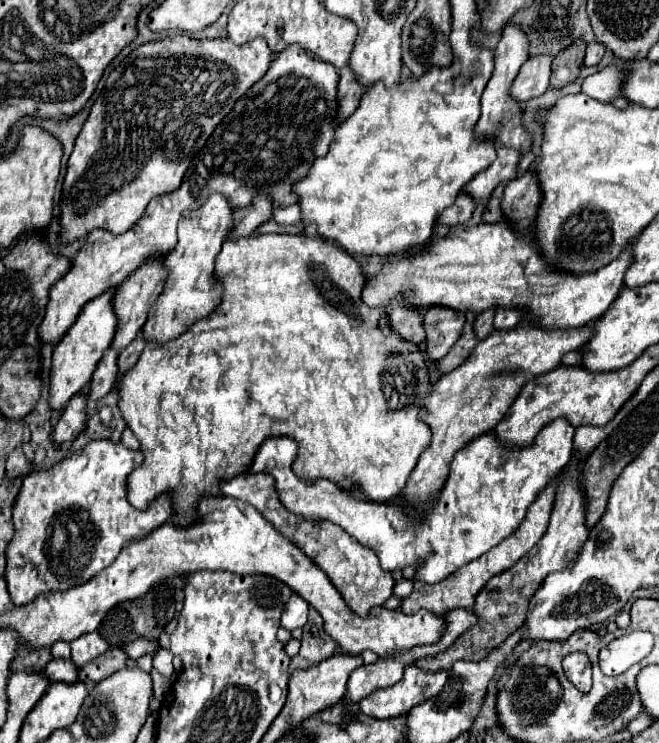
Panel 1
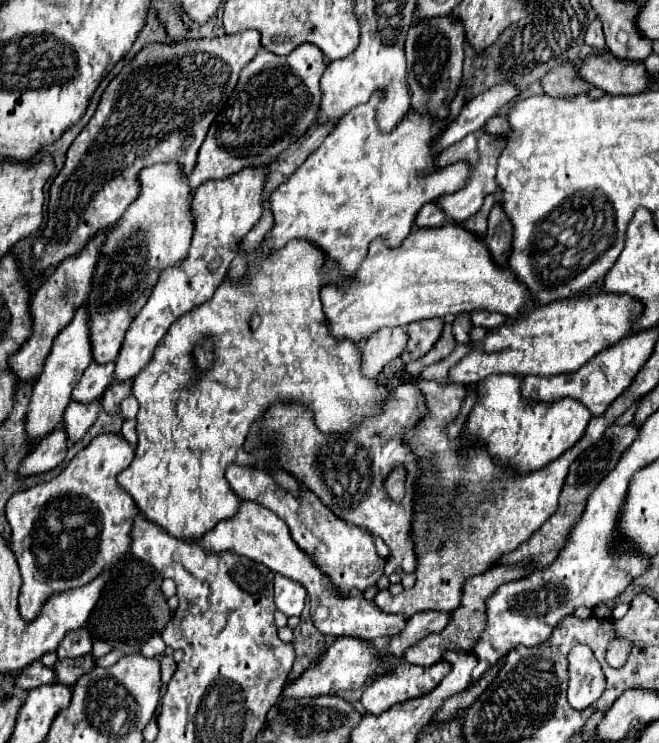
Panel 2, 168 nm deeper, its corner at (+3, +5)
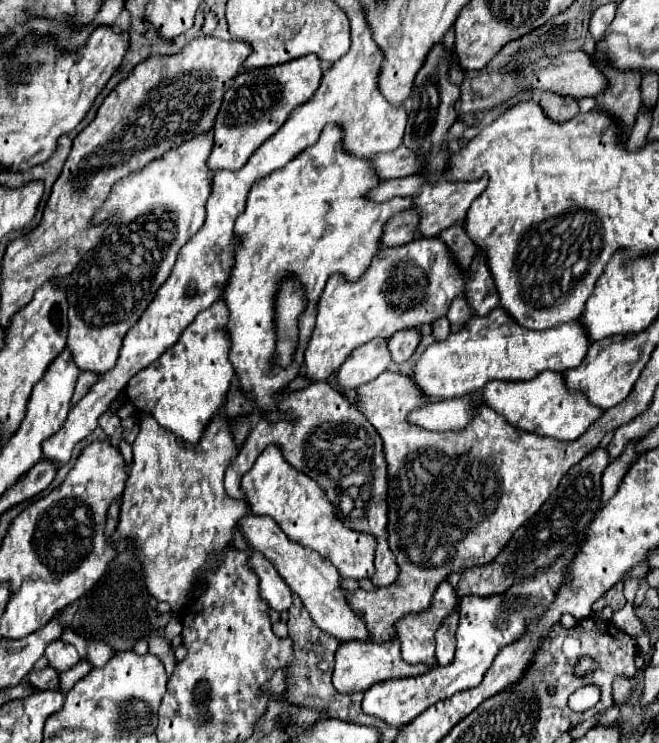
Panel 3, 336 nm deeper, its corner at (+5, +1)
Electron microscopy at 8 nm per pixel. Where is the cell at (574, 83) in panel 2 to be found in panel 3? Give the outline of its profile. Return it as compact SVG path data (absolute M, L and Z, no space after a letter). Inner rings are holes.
M540 91L540 105L546 111L546 115L550 115L550 119L558 123L568 121L580 113L578 99L568 95L558 95L552 91Z

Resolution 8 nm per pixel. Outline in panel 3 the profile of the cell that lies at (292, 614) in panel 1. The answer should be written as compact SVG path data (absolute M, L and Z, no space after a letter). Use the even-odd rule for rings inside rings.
M250 553L250 563L254 563L254 571L258 571L260 577L260 591L262 599L270 601L270 607L278 613L288 611L292 605L292 589L288 583L282 581L278 571L258 553Z

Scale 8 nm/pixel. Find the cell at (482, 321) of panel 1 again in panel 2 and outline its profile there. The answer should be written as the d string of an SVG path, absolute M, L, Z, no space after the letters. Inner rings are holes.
M458 313L456 319L452 321L452 333L460 345L470 343L470 335L468 335L470 327L472 327L472 323L468 319L468 313Z

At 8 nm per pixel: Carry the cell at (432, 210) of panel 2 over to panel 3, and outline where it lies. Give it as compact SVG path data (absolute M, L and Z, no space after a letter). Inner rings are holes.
M414 209L404 211L402 215L394 215L382 235L382 247L398 247L402 243L410 243L414 237L418 237L418 225L420 213Z

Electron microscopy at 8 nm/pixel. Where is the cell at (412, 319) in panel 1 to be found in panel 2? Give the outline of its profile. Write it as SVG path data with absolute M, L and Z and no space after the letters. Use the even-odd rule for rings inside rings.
M384 327L368 337L362 345L362 373L370 379L382 373L384 365L400 357L408 341L404 327Z

